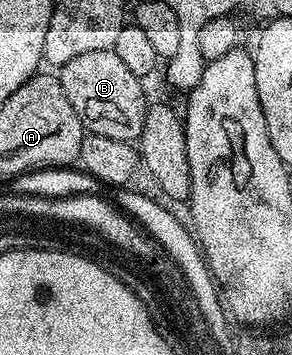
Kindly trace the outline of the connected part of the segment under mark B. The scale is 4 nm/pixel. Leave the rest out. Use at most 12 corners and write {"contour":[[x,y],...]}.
{"contour":[[114,50],[59,67],[90,134],[136,143],[142,79]]}

